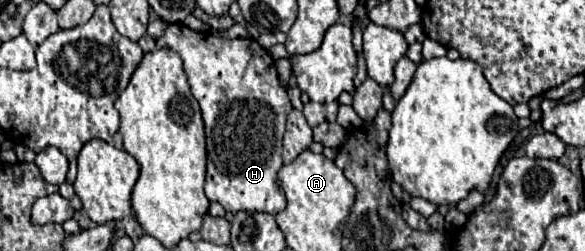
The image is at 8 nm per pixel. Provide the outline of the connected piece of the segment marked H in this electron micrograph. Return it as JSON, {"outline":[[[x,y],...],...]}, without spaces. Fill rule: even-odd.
{"outline":[[[169,24],[165,34],[161,38],[157,38],[157,48],[173,48],[181,60],[183,60],[183,68],[185,68],[185,74],[187,74],[187,80],[191,84],[191,92],[193,96],[197,98],[199,106],[201,106],[201,112],[203,112],[203,122],[205,122],[205,134],[207,134],[207,180],[205,180],[205,194],[211,202],[219,202],[227,212],[239,212],[239,210],[245,210],[245,212],[269,212],[269,214],[277,214],[285,208],[285,194],[281,190],[281,186],[277,184],[277,172],[281,168],[281,152],[283,152],[283,146],[281,146],[281,140],[283,140],[283,132],[285,132],[285,118],[287,114],[293,110],[289,98],[287,98],[287,90],[279,84],[279,78],[277,78],[277,70],[273,66],[273,58],[253,40],[253,38],[237,38],[237,40],[229,40],[229,38],[221,38],[221,36],[213,36],[211,32],[195,32],[191,28],[187,28],[185,24]]]}

